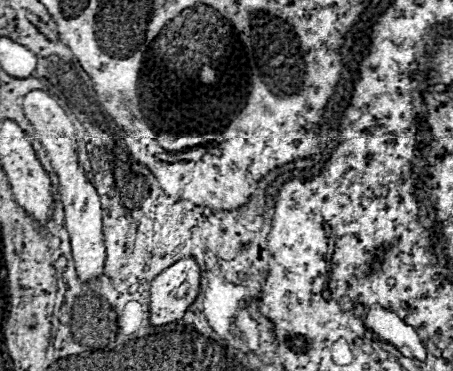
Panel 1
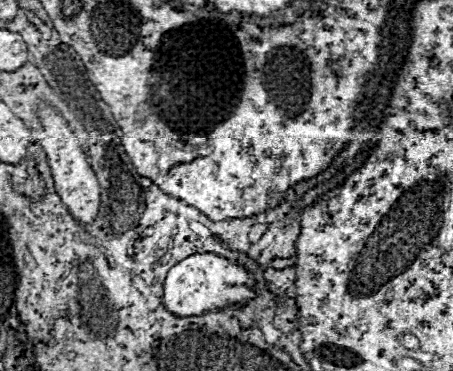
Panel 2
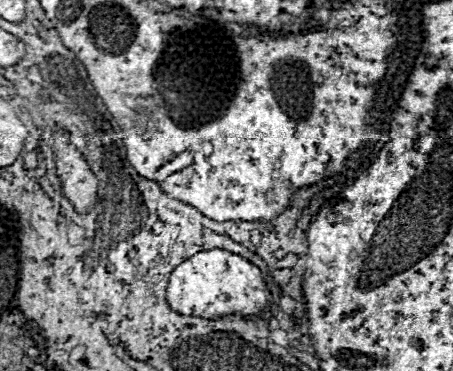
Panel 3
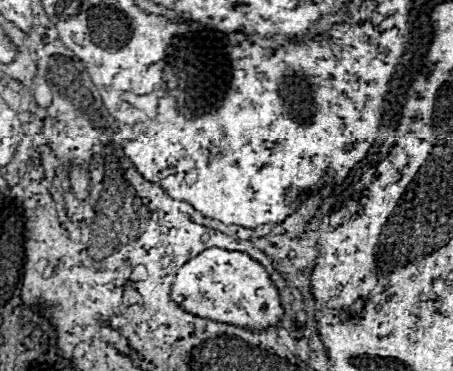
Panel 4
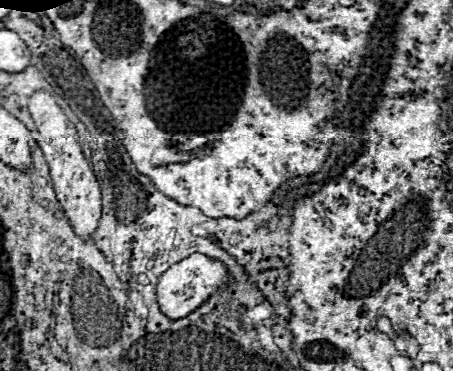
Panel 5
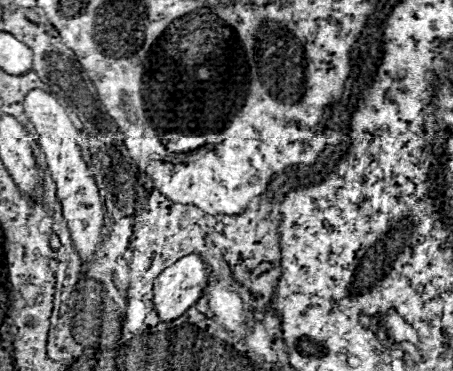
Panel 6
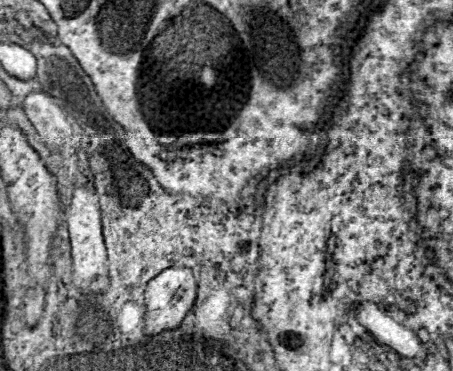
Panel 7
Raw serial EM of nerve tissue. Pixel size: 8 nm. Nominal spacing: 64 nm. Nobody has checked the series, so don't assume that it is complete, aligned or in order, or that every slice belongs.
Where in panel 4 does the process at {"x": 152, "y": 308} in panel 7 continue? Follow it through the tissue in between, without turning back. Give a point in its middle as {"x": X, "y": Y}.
{"x": 229, "y": 287}

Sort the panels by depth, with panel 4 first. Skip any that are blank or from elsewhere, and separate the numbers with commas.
4, 3, 2, 5, 6, 1, 7

